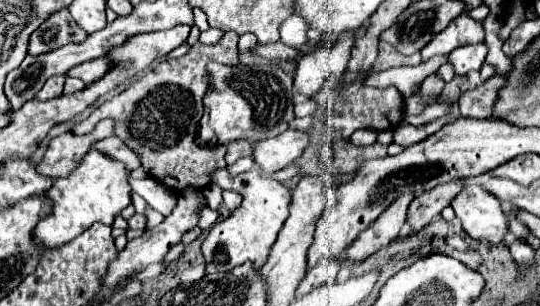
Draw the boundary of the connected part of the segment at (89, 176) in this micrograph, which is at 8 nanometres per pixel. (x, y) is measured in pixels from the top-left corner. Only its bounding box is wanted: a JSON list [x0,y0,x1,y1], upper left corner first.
[32,150,132,248]

